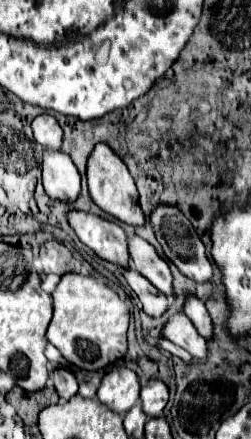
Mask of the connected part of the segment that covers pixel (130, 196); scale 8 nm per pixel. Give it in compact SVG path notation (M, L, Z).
M97 144L93 154L89 156L87 182L89 182L89 194L101 210L105 210L107 214L111 214L117 220L131 224L131 226L143 226L145 224L145 214L139 206L139 194L137 194L133 176L129 174L129 170L121 162L121 158L115 152L111 152L111 148L107 144Z

